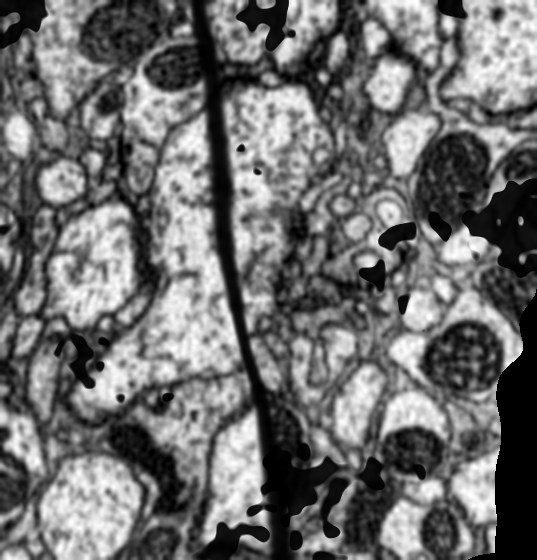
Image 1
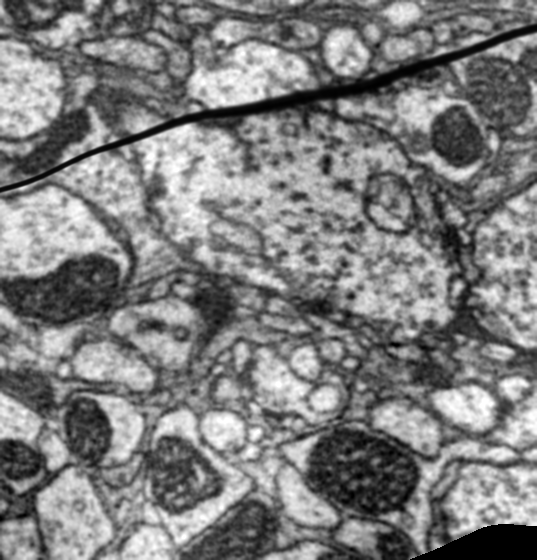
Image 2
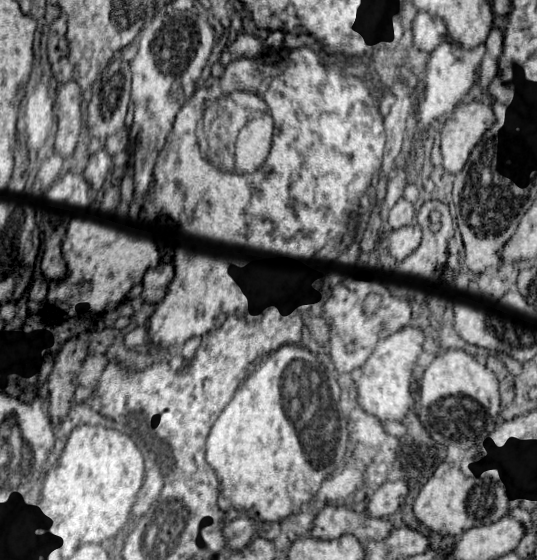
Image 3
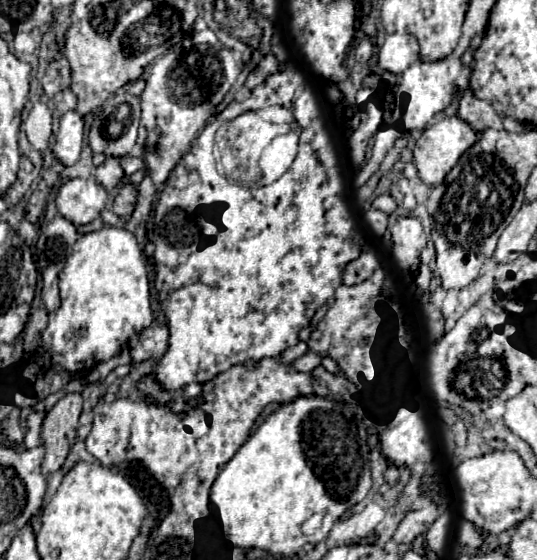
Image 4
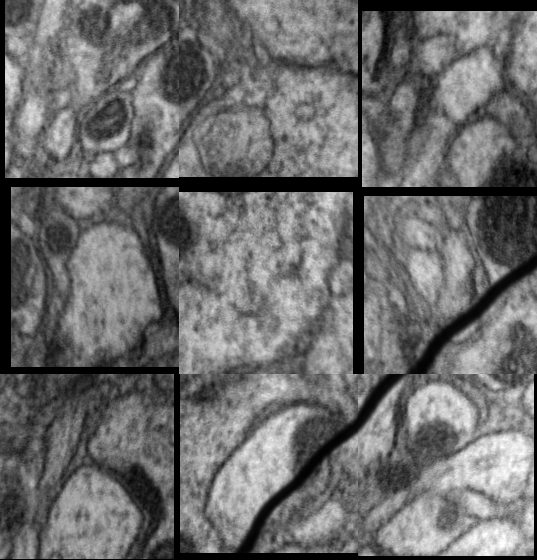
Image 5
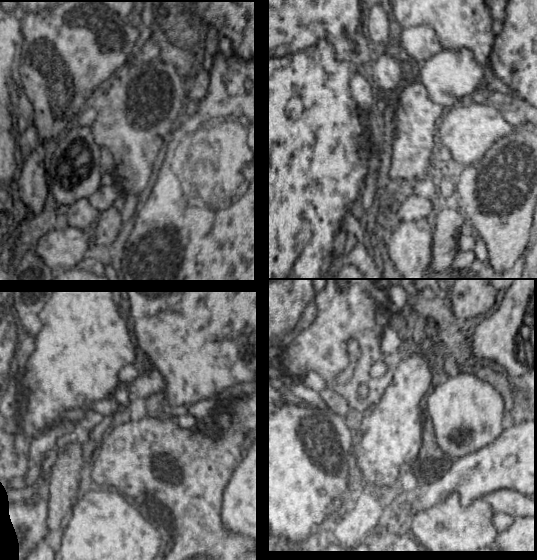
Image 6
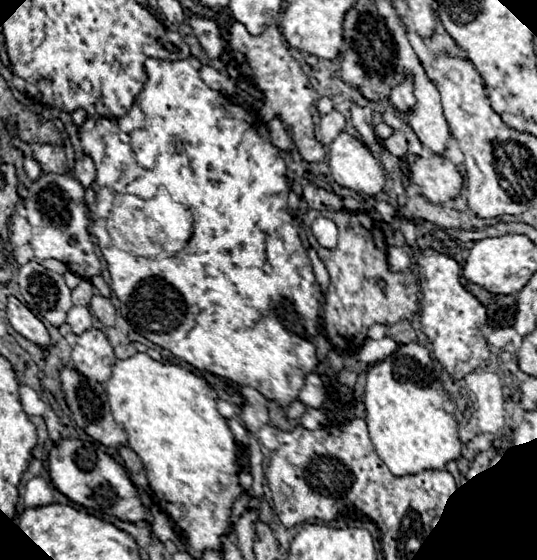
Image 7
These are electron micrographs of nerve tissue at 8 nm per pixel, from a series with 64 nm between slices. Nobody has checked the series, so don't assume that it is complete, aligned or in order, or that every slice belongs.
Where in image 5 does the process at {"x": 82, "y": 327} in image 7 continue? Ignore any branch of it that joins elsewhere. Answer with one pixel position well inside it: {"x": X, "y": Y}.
{"x": 104, "y": 168}

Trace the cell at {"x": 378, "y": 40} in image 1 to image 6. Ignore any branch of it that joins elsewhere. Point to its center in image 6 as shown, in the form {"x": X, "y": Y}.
{"x": 420, "y": 42}

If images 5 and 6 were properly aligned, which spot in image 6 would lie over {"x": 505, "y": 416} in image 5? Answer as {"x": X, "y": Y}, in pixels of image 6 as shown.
{"x": 529, "y": 403}

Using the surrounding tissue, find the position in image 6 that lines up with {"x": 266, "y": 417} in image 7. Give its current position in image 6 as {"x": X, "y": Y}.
{"x": 156, "y": 396}

